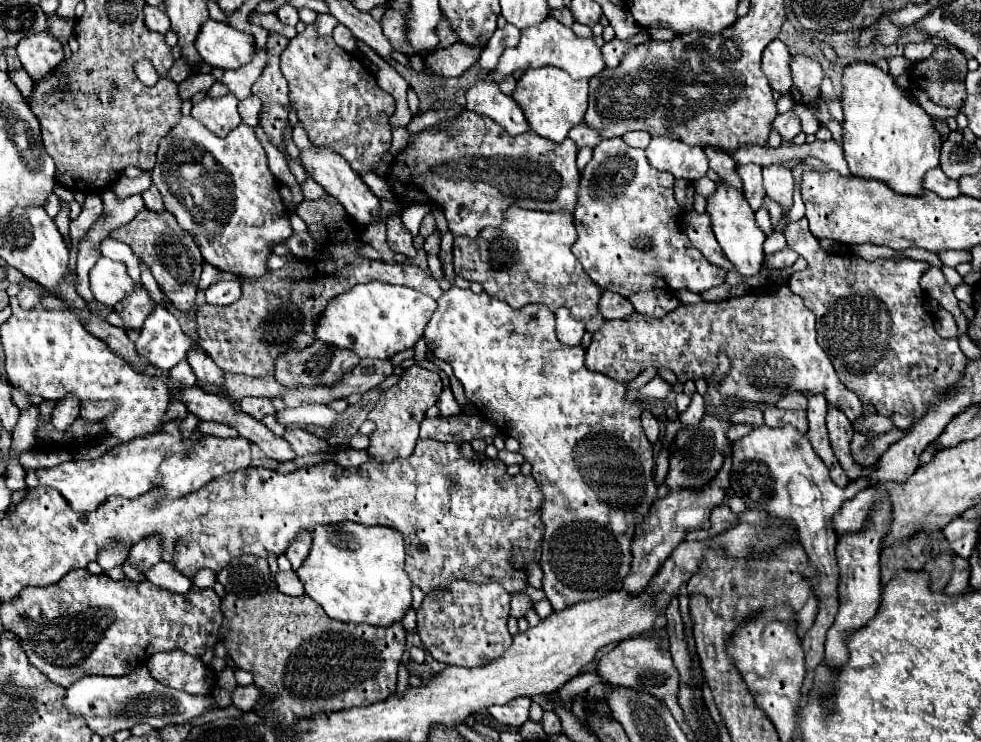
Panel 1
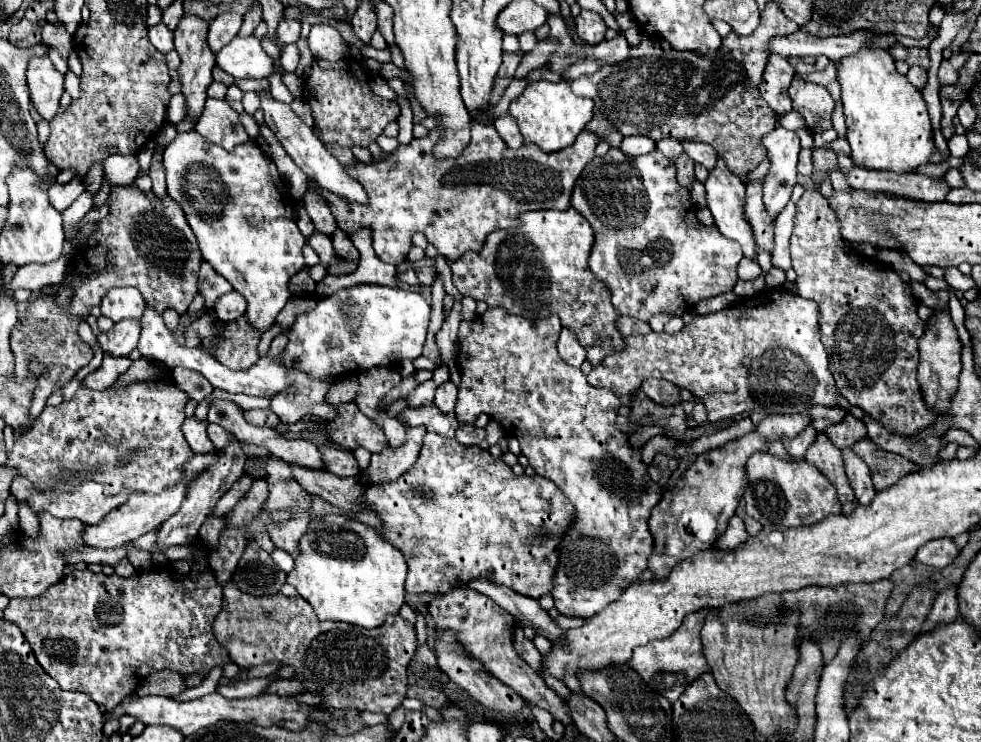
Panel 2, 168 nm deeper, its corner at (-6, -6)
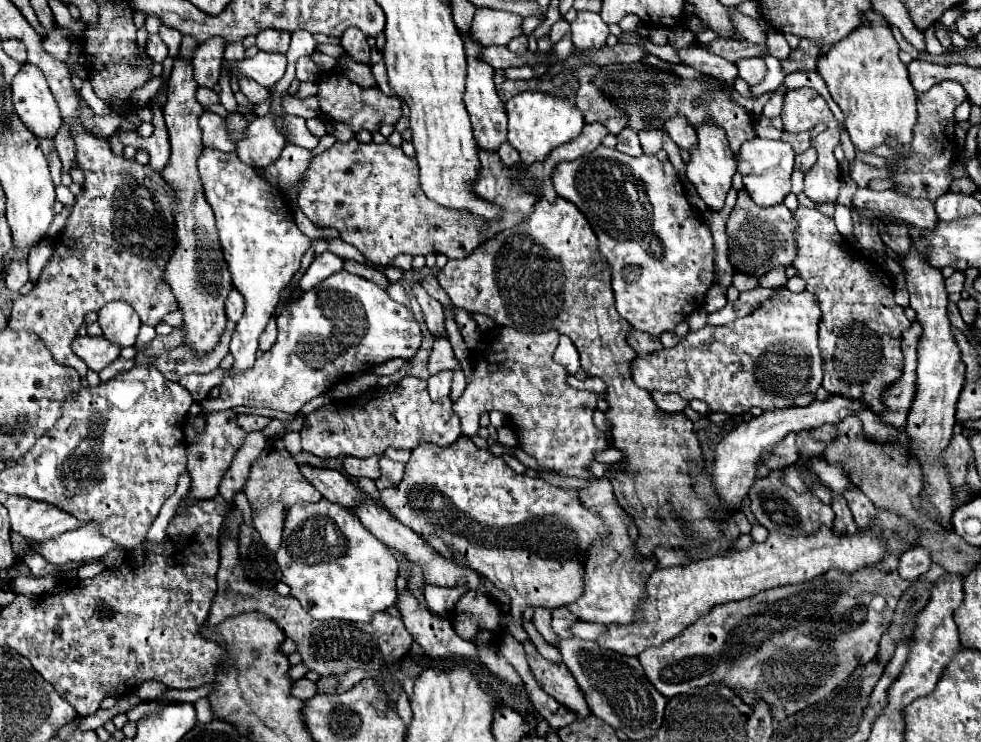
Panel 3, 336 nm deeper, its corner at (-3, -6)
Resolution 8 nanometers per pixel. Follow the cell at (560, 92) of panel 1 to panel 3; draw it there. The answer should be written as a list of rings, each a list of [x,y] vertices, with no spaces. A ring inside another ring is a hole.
[[[523,91],[515,97],[511,97],[505,103],[505,111],[509,117],[509,143],[519,149],[521,161],[523,163],[535,163],[535,161],[545,161],[547,155],[557,147],[563,145],[571,139],[575,139],[585,121],[583,113],[579,113],[577,105],[573,105],[567,97],[551,95],[551,93],[541,93],[541,91]]]

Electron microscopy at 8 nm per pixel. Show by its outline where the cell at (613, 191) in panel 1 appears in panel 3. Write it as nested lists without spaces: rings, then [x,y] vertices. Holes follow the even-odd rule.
[[[601,145],[585,157],[555,167],[553,183],[559,197],[577,205],[591,223],[599,239],[599,253],[611,267],[615,309],[625,321],[639,331],[659,335],[663,331],[673,331],[677,323],[685,321],[693,311],[703,307],[705,295],[717,279],[715,245],[709,227],[699,217],[697,209],[689,205],[685,189],[669,161],[663,163],[655,155],[629,157],[617,149]]]

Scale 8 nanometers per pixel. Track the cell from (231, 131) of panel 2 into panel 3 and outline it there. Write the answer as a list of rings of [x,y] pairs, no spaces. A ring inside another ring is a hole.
[[[205,109],[203,115],[199,117],[199,127],[203,131],[203,145],[211,149],[219,149],[225,153],[231,153],[237,149],[237,143],[233,141],[229,129],[227,129],[227,119]]]

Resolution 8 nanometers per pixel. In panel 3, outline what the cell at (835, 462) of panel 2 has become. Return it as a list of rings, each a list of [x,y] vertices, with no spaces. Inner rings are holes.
[[[833,493],[831,507],[835,511],[835,525],[833,525],[833,529],[837,533],[853,533],[853,529],[857,525],[853,521],[853,515],[849,511],[849,505],[847,505],[847,501],[845,501],[845,497],[841,493]]]

